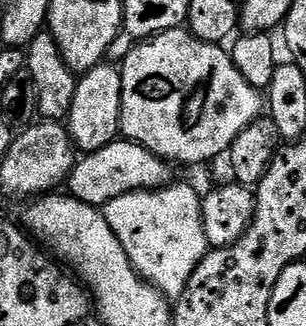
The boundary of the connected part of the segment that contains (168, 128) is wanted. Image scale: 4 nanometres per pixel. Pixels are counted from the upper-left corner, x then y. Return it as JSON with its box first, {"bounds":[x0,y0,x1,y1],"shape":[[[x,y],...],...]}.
{"bounds":[120,28,264,165],"shape":[[[185,28],[169,29],[140,41],[120,62],[122,75],[122,124],[120,133],[152,151],[163,161],[182,165],[202,165],[225,154],[230,145],[253,121],[264,113],[264,97],[240,75],[233,56],[222,45],[210,45]]]}

